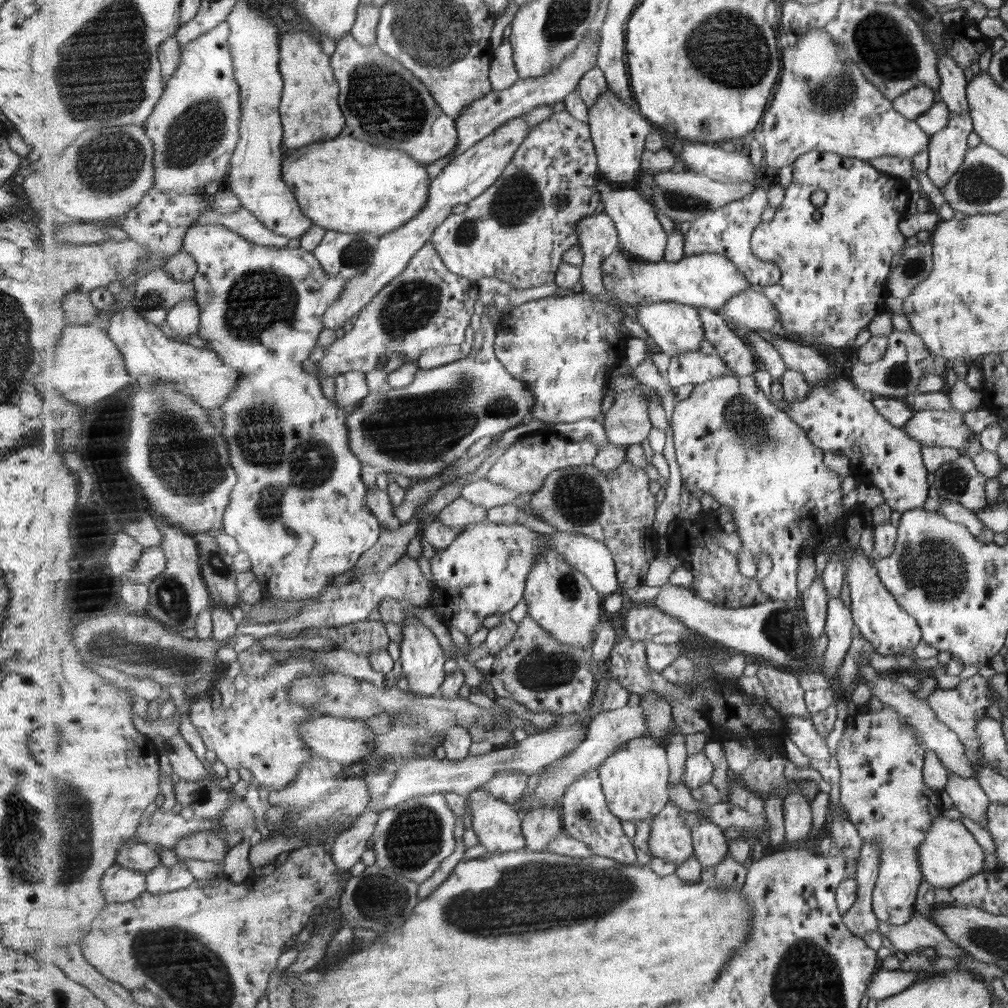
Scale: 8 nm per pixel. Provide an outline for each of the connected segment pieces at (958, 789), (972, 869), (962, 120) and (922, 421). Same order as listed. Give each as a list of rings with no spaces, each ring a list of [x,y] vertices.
[[[947,771],[946,775],[948,778],[943,790],[949,795],[953,807],[985,829],[986,811],[990,803],[977,780],[958,778],[950,771]]]
[[[943,816],[935,817],[917,853],[919,853],[919,868],[922,869],[923,880],[937,888],[954,887],[984,870],[984,850],[975,842],[960,820],[950,820]]]
[[[949,114],[945,128],[930,135],[925,174],[935,188],[943,188],[960,168],[967,149],[965,140],[972,129],[969,114]]]
[[[953,408],[913,411],[911,419],[907,420],[907,424],[902,429],[913,440],[918,441],[921,447],[955,448],[958,452],[965,448],[973,436],[977,436],[963,423],[962,413]]]

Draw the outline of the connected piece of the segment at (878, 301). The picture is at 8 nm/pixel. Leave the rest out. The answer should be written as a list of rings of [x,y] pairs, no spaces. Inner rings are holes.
[[[807,152],[792,164],[793,182],[786,190],[781,206],[769,223],[759,223],[753,238],[752,250],[765,262],[775,263],[782,270],[781,281],[761,290],[779,311],[779,332],[789,339],[821,344],[839,351],[847,348],[871,324],[871,320],[885,311],[887,274],[891,256],[903,248],[899,234],[899,218],[905,212],[907,192],[899,180],[889,178],[868,161],[841,156],[835,152]],[[817,190],[827,194],[821,207],[811,202]]]

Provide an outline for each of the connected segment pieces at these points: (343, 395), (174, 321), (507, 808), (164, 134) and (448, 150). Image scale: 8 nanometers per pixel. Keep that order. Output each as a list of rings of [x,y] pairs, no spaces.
[[[347,372],[335,377],[335,403],[347,413],[359,408],[361,401],[369,395],[365,373]]]
[[[197,300],[177,304],[167,318],[167,325],[181,339],[198,335],[202,328],[202,311]]]
[[[477,789],[470,794],[469,804],[472,828],[486,854],[511,852],[527,848],[526,837],[522,832],[523,817],[515,806],[509,805],[507,801],[498,800],[493,794],[482,789]]]
[[[225,20],[211,32],[185,44],[179,68],[166,82],[163,97],[147,119],[145,128],[155,147],[155,187],[167,193],[201,193],[213,181],[221,181],[231,170],[231,159],[241,137],[243,108],[239,82],[235,78],[235,60],[229,48],[231,24]]]
[[[350,31],[345,38],[336,42],[336,48],[332,54],[332,64],[335,76],[340,84],[339,102],[347,116],[347,124],[353,128],[353,136],[365,142],[373,142],[377,146],[385,148],[399,148],[407,151],[420,163],[431,164],[449,156],[458,148],[459,137],[457,120],[444,112],[443,108],[435,102],[435,98],[419,80],[415,73],[401,64],[401,61],[385,52],[377,43],[371,46],[359,44]]]

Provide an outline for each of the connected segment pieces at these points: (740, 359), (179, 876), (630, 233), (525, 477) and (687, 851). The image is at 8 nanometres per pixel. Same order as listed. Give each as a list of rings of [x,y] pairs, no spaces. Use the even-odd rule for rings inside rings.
[[[703,307],[702,322],[706,329],[706,340],[709,341],[715,353],[726,361],[731,373],[738,377],[753,376],[757,371],[757,361],[753,358],[753,350],[745,344],[723,320],[718,311]]]
[[[177,862],[169,867],[159,865],[146,872],[148,891],[151,894],[167,894],[192,885],[196,878],[185,862]]]
[[[600,178],[597,188],[602,196],[604,212],[607,212],[615,221],[619,231],[621,250],[632,259],[643,260],[649,263],[661,262],[665,259],[668,244],[667,232],[663,230],[659,218],[653,212],[653,206],[637,188],[616,186]]]
[[[539,432],[535,436],[526,436],[507,448],[507,451],[493,463],[486,474],[493,484],[505,486],[519,494],[534,494],[543,487],[545,479],[556,470],[589,465],[594,462],[599,452],[598,444],[591,440],[572,441],[561,438],[556,432],[547,436]]]
[[[670,804],[652,819],[650,848],[655,857],[665,858],[677,866],[695,855],[693,832],[681,810]]]

